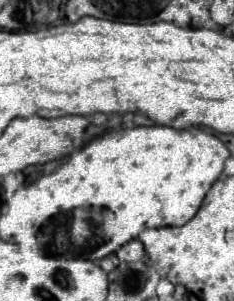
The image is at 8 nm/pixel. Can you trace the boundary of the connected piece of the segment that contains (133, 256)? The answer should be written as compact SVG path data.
M133 239L129 243L125 243L119 251L117 251L117 257L125 263L131 263L131 261L139 261L145 257L145 249L143 249L143 243L139 239Z

